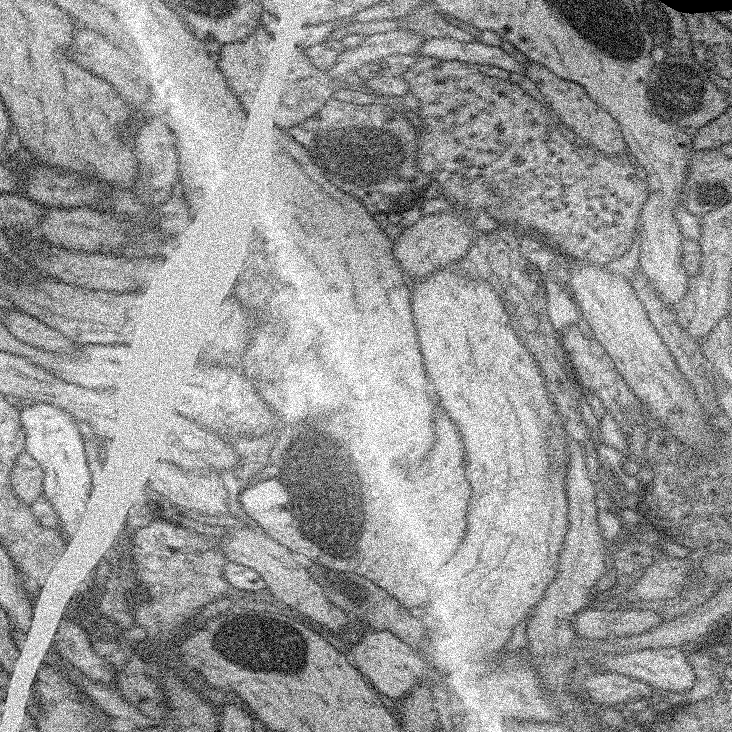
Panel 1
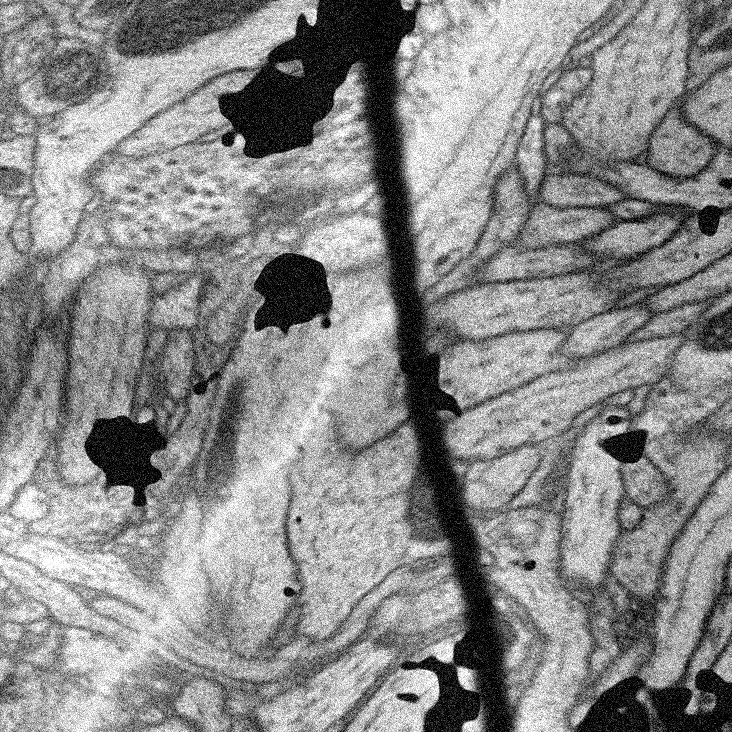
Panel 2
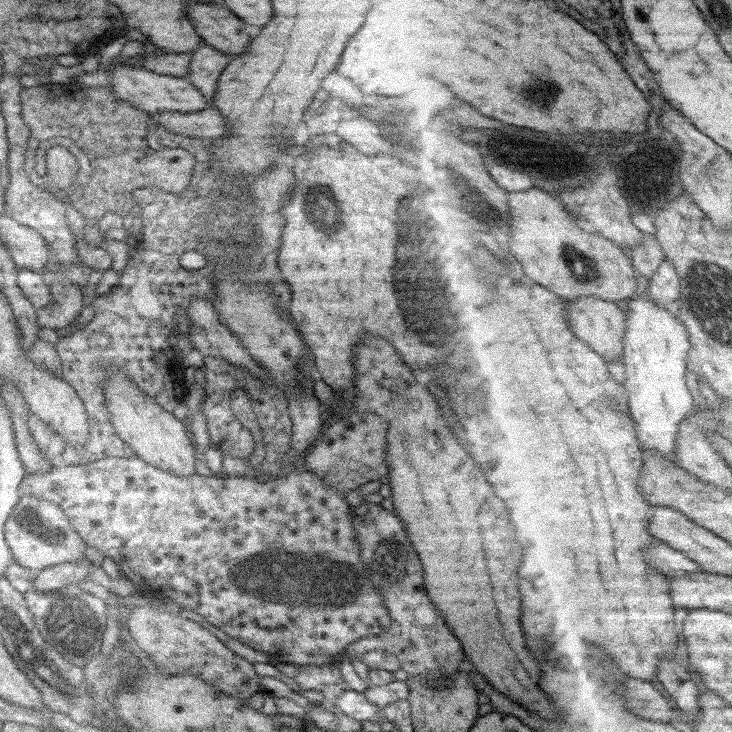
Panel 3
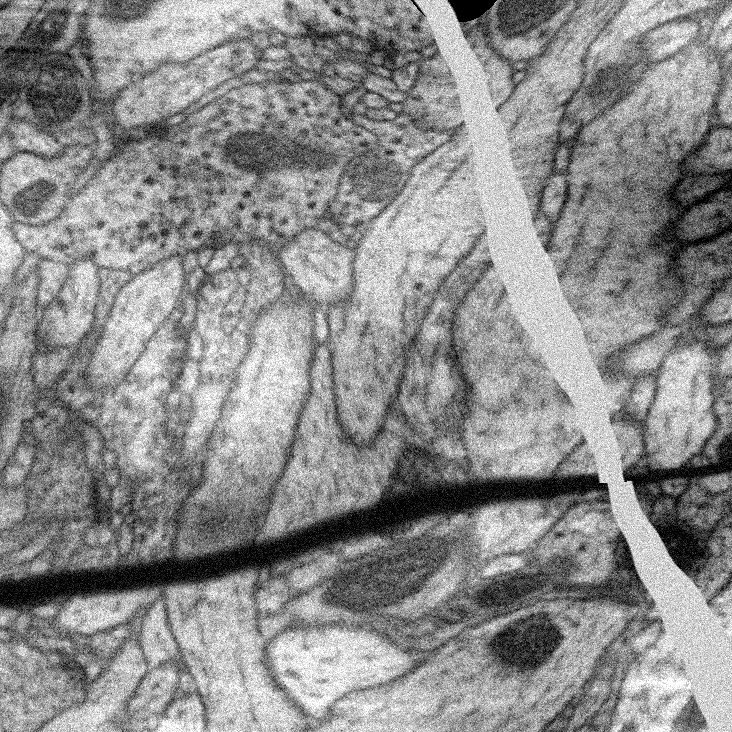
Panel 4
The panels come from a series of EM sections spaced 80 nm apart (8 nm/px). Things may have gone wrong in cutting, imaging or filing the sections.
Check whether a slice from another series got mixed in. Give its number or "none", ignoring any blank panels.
none

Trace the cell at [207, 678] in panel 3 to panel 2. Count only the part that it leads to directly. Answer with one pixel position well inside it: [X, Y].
[178, 127]

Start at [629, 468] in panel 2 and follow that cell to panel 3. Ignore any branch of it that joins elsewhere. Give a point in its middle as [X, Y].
[664, 286]

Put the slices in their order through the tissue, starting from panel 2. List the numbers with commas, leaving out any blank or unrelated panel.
2, 1, 4, 3

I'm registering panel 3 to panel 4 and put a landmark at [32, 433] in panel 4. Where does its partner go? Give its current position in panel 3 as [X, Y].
[36, 308]

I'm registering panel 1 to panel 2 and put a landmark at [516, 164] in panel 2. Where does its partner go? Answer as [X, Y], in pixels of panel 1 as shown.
[175, 164]

